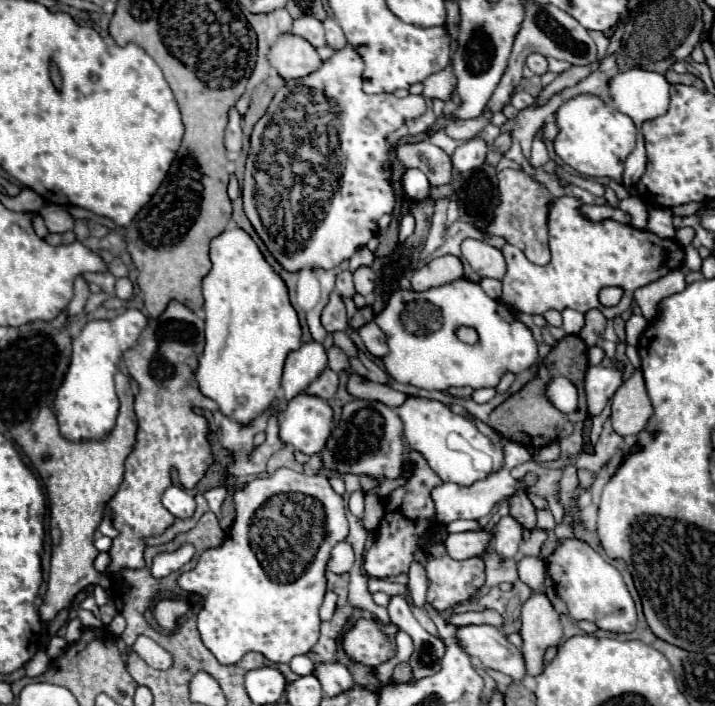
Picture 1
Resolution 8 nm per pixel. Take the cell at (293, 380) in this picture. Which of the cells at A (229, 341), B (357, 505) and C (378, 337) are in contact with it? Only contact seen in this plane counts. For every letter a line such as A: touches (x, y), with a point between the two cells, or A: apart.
A: touches (283, 367)
B: apart
C: apart

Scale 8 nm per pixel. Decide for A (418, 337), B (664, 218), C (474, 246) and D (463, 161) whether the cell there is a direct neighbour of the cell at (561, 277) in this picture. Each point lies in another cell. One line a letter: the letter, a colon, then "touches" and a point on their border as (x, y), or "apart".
A: touches (507, 305)
B: touches (658, 236)
C: touches (505, 263)
D: apart

